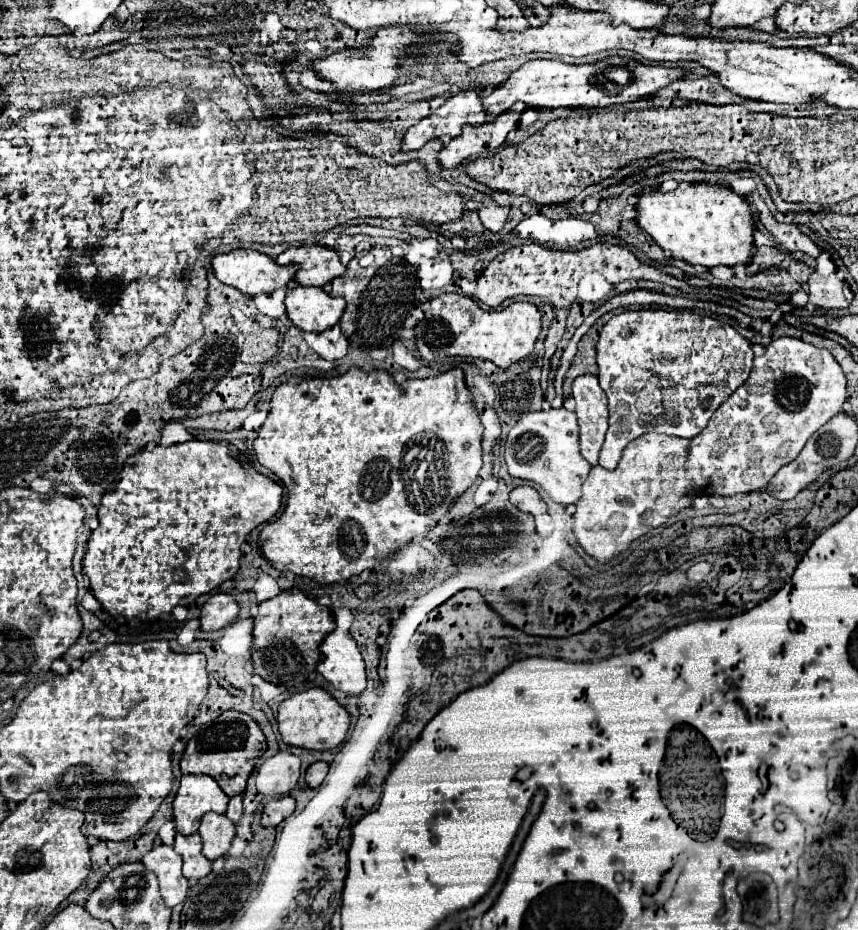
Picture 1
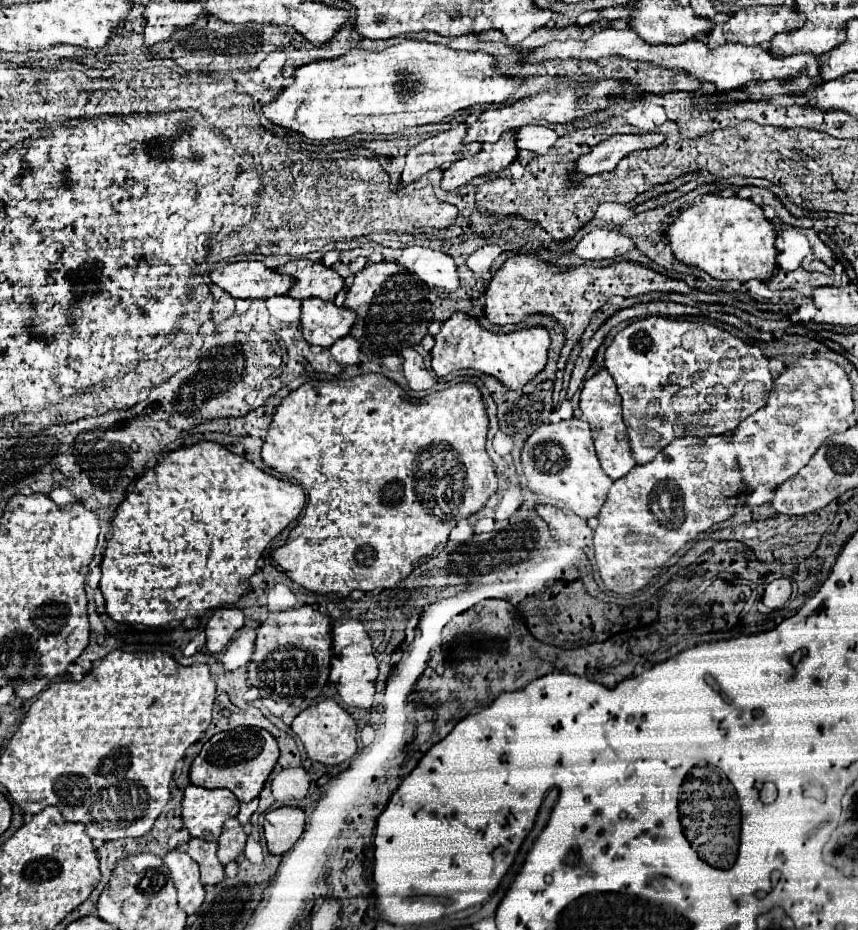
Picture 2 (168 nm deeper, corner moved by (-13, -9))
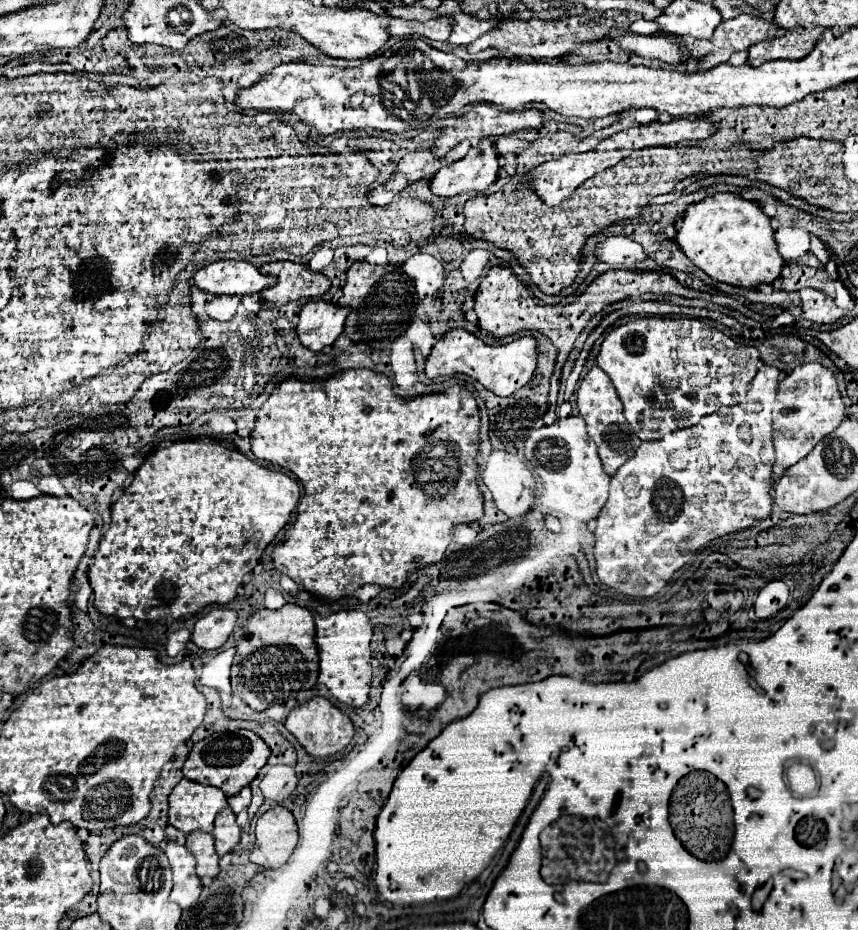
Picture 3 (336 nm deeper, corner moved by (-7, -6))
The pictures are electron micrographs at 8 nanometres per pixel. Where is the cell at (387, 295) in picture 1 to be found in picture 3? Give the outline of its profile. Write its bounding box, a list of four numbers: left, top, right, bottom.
[338,261,418,349]

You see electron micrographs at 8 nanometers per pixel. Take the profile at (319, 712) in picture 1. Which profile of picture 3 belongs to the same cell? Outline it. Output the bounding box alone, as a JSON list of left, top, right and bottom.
[286,697,354,759]

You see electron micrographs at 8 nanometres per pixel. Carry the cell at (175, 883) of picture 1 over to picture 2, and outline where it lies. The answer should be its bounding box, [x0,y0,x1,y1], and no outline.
[164,850,204,914]

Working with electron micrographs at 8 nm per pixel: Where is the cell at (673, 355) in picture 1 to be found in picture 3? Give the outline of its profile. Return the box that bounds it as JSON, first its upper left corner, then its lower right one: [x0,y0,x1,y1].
[596,317,762,441]

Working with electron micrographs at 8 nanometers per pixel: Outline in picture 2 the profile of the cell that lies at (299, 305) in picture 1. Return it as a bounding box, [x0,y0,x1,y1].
[302,298,356,348]

